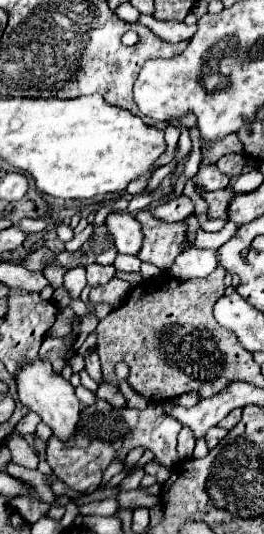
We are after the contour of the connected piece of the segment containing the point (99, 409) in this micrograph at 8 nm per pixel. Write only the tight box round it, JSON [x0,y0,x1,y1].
[47,400,181,494]

